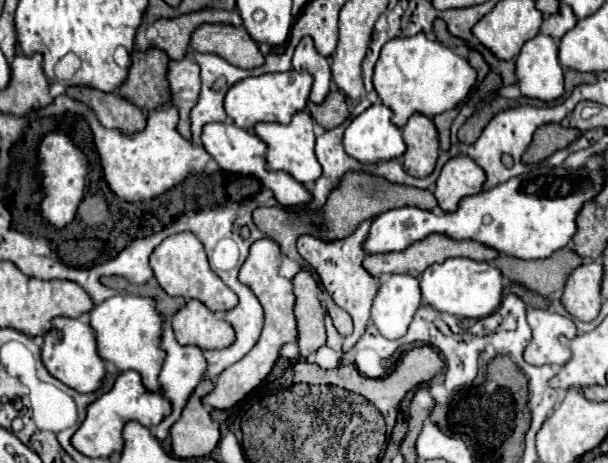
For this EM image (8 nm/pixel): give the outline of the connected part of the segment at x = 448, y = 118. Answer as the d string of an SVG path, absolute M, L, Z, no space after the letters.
M446 111L446 113L440 113L432 119L438 129L438 135L440 135L440 149L442 151L448 151L448 147L450 147L450 125L456 115L458 113L454 113L454 111Z

